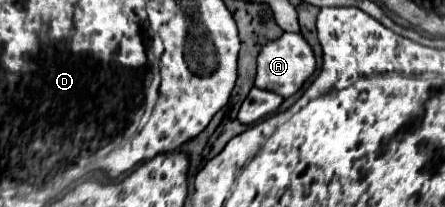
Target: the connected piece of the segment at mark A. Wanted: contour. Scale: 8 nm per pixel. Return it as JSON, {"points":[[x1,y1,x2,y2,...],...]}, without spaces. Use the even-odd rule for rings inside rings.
{"points":[[282,34,278,40,272,40,266,46,262,46,258,54,256,86,288,98,300,90,300,86,312,76,314,68,316,68,316,60,308,42,300,34]]}

